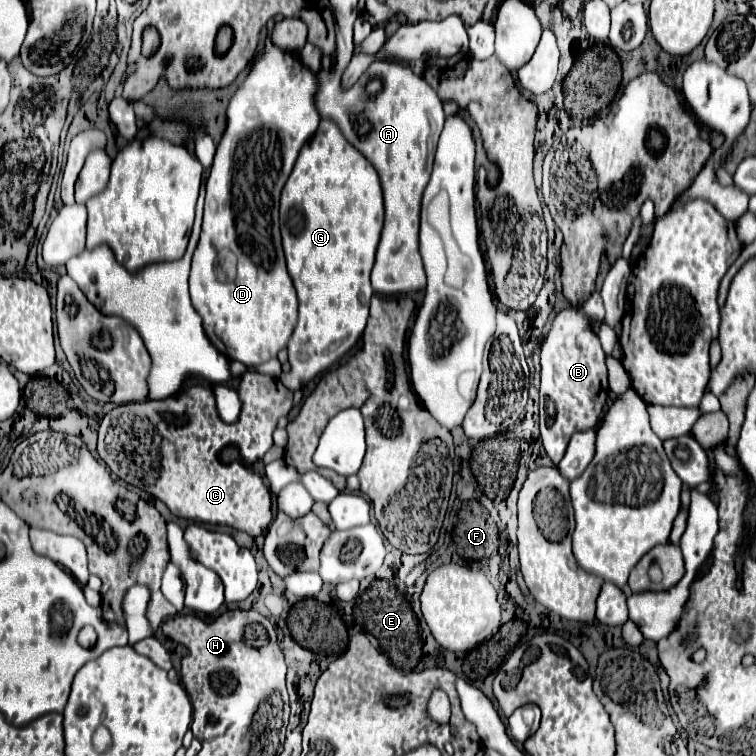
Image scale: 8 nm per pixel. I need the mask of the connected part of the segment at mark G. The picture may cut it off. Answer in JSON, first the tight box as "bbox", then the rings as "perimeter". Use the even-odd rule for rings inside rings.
{"bbox":[280,119,384,393],"perimeter":[[[322,119],[320,121],[320,127],[318,131],[314,133],[314,137],[302,147],[300,155],[298,155],[298,161],[294,165],[294,171],[292,175],[288,177],[284,189],[282,189],[282,197],[280,197],[280,233],[282,233],[282,247],[284,247],[284,255],[286,255],[286,265],[288,265],[288,273],[292,277],[292,283],[296,287],[296,293],[298,293],[298,323],[296,323],[296,329],[292,333],[292,339],[288,343],[288,361],[290,361],[290,371],[286,373],[282,381],[282,385],[286,389],[290,389],[292,393],[300,391],[308,381],[312,381],[316,375],[320,375],[322,371],[330,369],[330,365],[338,363],[354,345],[356,341],[362,337],[362,331],[366,327],[366,321],[368,321],[368,307],[370,307],[370,297],[372,297],[372,287],[370,287],[370,271],[372,271],[372,265],[374,265],[374,255],[376,255],[376,247],[378,247],[378,241],[380,241],[380,231],[382,231],[382,223],[384,223],[384,203],[382,203],[382,189],[380,189],[380,179],[378,179],[378,173],[376,169],[370,165],[370,161],[366,157],[360,155],[358,149],[354,149],[346,137],[342,135],[342,131],[336,127],[336,123],[330,119]],[[298,355],[304,355],[306,359],[300,361],[296,359]]]}

